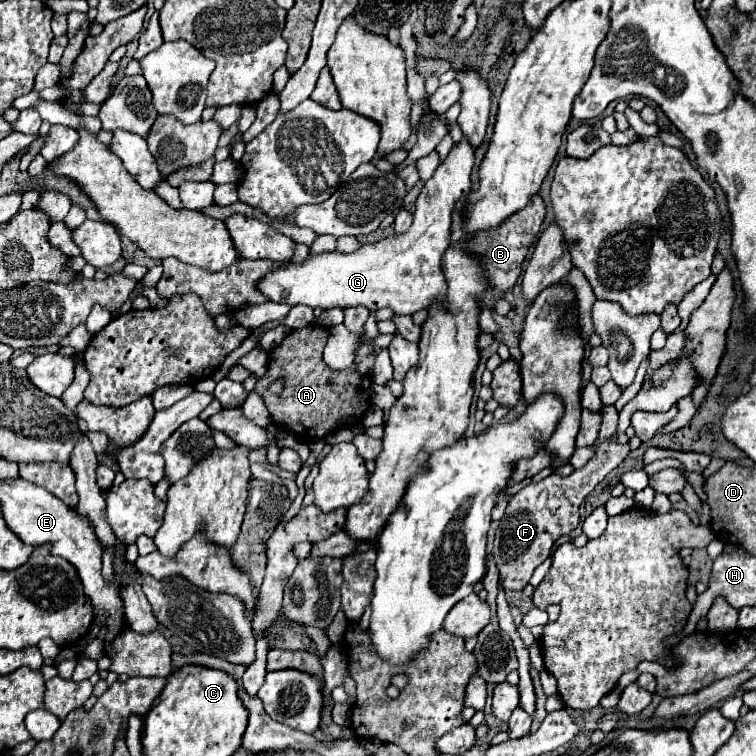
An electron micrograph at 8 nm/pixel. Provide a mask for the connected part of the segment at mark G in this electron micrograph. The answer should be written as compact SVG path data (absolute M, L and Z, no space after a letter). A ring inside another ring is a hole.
M462 140L452 148L448 158L436 168L434 176L424 184L418 200L416 200L416 212L414 222L406 234L390 236L384 240L378 240L374 244L364 244L356 248L350 254L344 252L322 252L322 254L308 254L304 262L290 260L286 266L272 270L258 282L258 290L268 296L272 302L282 302L288 306L294 304L306 304L310 308L348 308L348 306L366 306L370 308L392 308L396 314L412 316L418 310L428 310L434 302L440 302L446 298L446 280L440 268L442 254L450 246L450 224L452 224L452 210L460 196L470 192L470 172L474 166L474 148Z

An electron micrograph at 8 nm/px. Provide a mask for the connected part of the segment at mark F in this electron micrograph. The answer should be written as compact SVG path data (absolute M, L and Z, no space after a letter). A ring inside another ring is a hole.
M610 436L596 446L594 456L582 470L574 470L566 478L552 474L540 482L532 482L508 502L494 540L494 560L506 590L522 590L536 566L540 566L550 556L552 548L578 528L578 510L584 498L608 476L608 472L612 472L628 456L628 452L630 444L620 444L618 438Z

